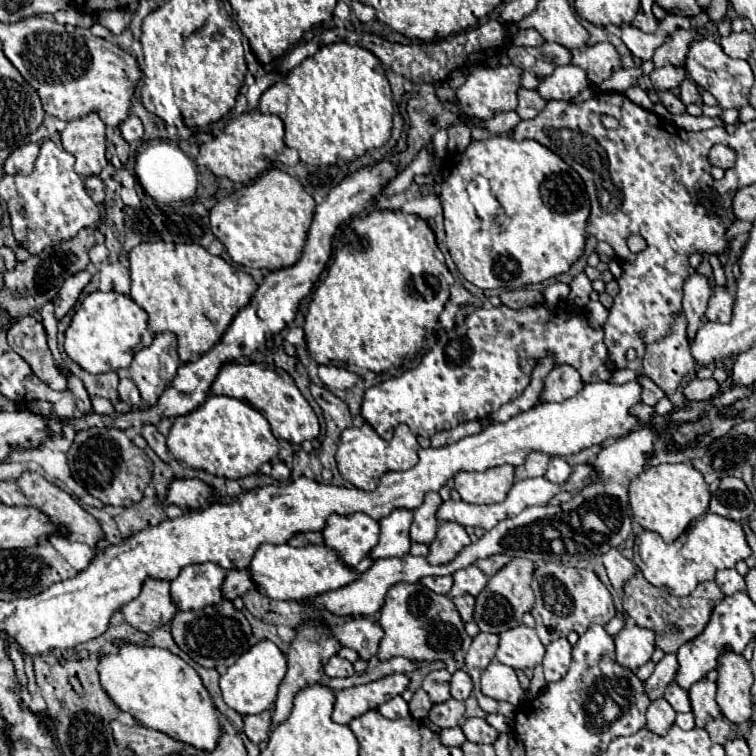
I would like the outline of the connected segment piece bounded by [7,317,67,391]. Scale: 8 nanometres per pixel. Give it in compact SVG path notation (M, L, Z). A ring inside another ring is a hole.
M33 317L19 319L7 331L7 343L17 355L21 355L29 363L33 373L43 383L47 383L53 391L67 389L67 381L51 357L51 351L47 347L45 329L39 321L35 321Z

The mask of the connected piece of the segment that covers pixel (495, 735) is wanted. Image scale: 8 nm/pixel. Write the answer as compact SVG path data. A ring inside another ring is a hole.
M467 719L461 729L473 743L495 743L499 739L499 731L493 729L485 719Z

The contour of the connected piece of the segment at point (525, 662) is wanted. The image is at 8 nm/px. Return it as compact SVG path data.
M527 625L513 627L501 633L497 659L513 669L533 669L541 665L545 657L545 645L539 641L537 631Z

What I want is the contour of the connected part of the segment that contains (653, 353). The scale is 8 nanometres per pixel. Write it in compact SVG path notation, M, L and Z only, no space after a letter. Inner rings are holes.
M681 311L675 315L669 335L665 335L661 341L647 345L643 373L653 379L667 395L671 395L693 367L695 365L689 353L687 337L687 317Z

